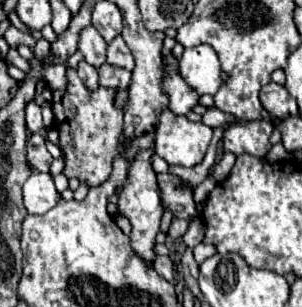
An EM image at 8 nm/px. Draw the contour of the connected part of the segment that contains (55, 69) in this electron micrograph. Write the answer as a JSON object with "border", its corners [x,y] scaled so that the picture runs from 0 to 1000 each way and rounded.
{"border":[[[156,208],[142,228],[142,274],[169,293],[209,293],[222,261],[215,261],[215,215],[202,208]]]}

